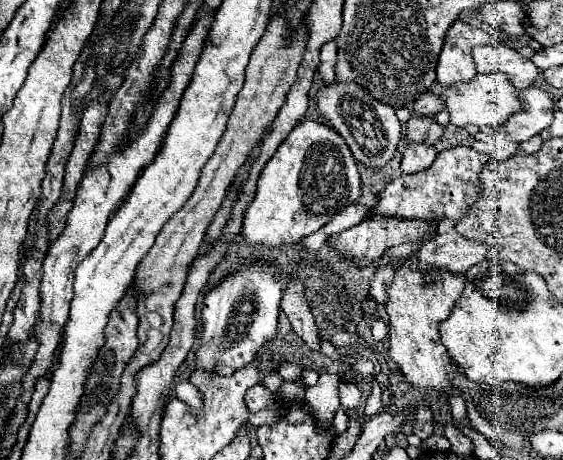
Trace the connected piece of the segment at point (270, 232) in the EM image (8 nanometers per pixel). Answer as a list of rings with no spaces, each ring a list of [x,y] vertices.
[[[303,120],[265,164],[255,198],[245,212],[243,236],[247,242],[265,246],[299,242],[325,226],[337,212],[355,204],[359,194],[357,162],[345,140],[323,122]]]

